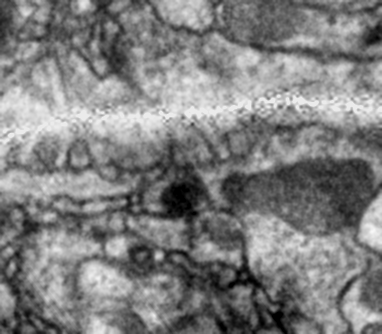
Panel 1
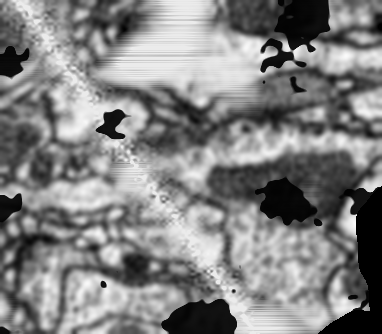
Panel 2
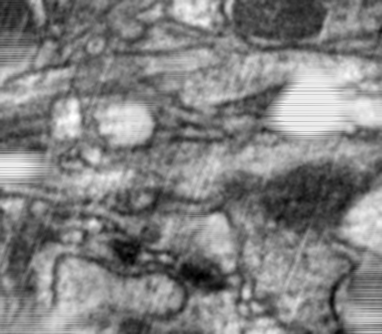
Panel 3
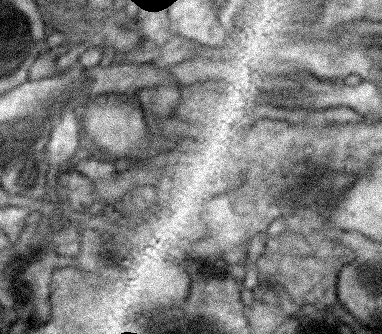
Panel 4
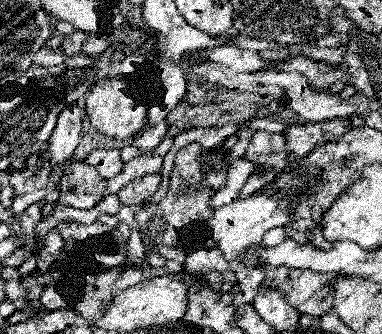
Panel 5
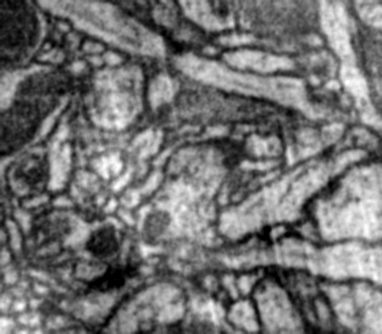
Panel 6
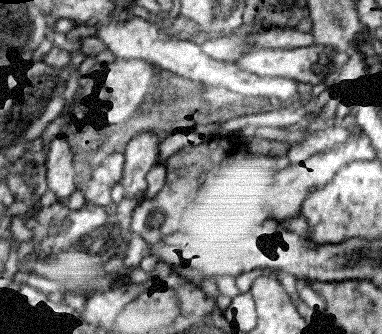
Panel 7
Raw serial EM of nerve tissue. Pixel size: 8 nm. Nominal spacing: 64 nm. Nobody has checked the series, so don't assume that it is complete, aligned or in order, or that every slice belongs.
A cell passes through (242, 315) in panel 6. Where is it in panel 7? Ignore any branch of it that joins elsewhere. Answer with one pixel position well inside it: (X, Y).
(242, 314)

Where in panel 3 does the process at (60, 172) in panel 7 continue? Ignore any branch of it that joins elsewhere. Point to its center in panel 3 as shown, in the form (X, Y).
(67, 120)

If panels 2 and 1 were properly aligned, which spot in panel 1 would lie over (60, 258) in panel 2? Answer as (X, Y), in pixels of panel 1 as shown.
(64, 246)

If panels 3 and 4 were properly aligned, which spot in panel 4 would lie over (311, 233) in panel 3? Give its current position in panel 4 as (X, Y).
(315, 222)

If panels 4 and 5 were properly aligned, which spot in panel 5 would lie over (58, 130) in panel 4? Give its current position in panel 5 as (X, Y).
(62, 119)

